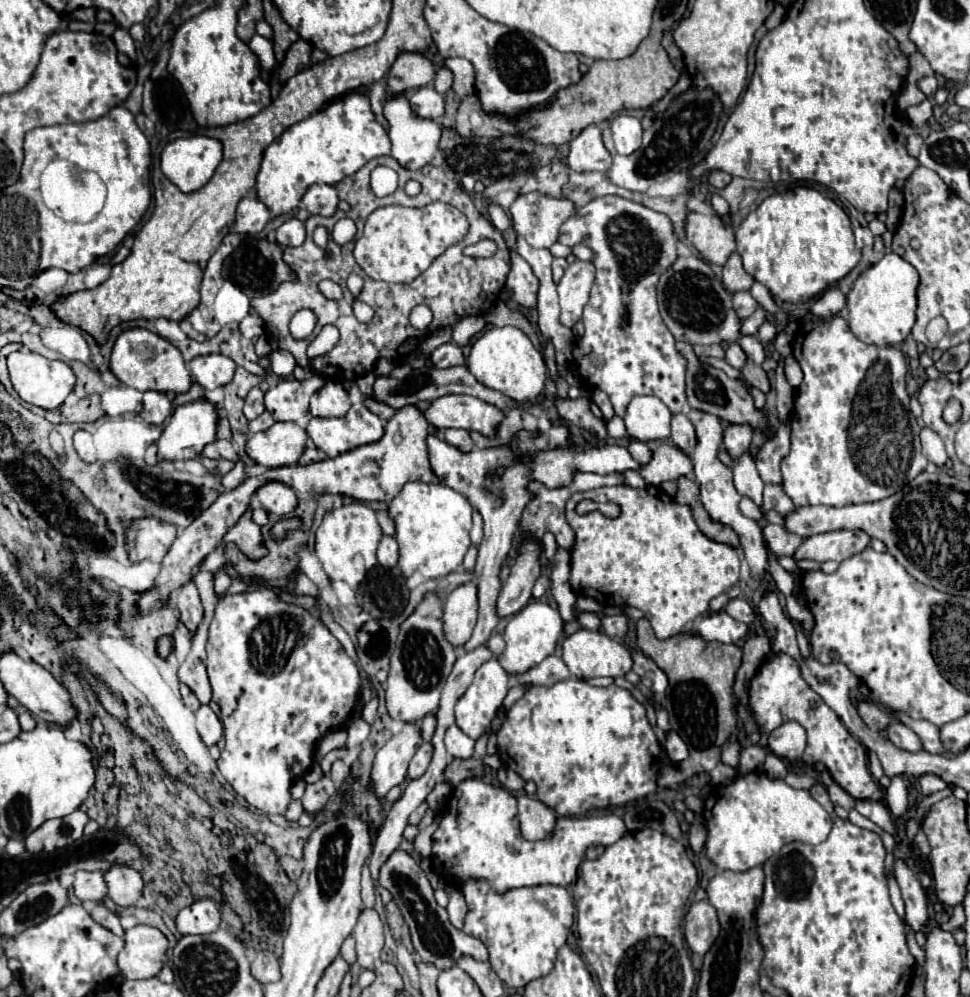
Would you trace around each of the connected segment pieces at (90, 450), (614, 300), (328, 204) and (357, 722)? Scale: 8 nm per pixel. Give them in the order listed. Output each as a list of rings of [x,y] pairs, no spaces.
[[[78,429],[74,433],[74,447],[76,447],[78,455],[84,461],[94,461],[96,459],[96,449],[94,449],[94,441],[92,441],[92,433],[88,433],[84,429]]]
[[[606,195],[606,197],[596,197],[596,199],[592,199],[590,203],[586,203],[584,207],[580,207],[580,209],[560,227],[560,239],[558,239],[558,241],[560,241],[562,245],[568,245],[568,247],[574,247],[574,245],[578,245],[578,243],[584,243],[584,245],[588,245],[588,247],[594,251],[594,255],[596,255],[594,261],[592,261],[594,267],[596,267],[596,281],[594,281],[594,285],[592,285],[590,301],[586,303],[584,315],[582,315],[586,333],[584,333],[584,337],[582,337],[580,341],[576,341],[576,347],[574,347],[574,361],[578,363],[578,375],[580,375],[582,379],[586,379],[588,385],[606,391],[608,397],[610,397],[610,401],[612,401],[612,405],[614,405],[616,415],[620,415],[620,417],[624,415],[626,405],[630,403],[630,399],[632,399],[634,395],[656,396],[664,401],[672,413],[680,413],[680,411],[684,409],[684,405],[686,405],[686,393],[684,393],[686,383],[684,383],[684,379],[686,379],[686,365],[688,365],[688,361],[686,361],[686,357],[684,357],[682,353],[676,351],[676,347],[674,347],[674,337],[670,335],[670,331],[668,331],[666,325],[662,323],[662,317],[660,317],[658,305],[656,305],[656,283],[658,283],[662,271],[666,271],[666,267],[670,267],[670,265],[674,263],[674,259],[678,257],[678,255],[676,255],[676,237],[674,237],[670,219],[666,219],[666,215],[662,215],[662,213],[658,213],[658,211],[652,211],[652,209],[648,209],[648,207],[636,203],[636,201],[628,201],[628,199],[618,197],[618,195]]]
[[[312,185],[306,195],[302,197],[304,207],[312,215],[322,215],[322,217],[332,217],[338,209],[338,191],[332,185]]]
[[[362,717],[354,719],[352,725],[348,727],[348,741],[346,741],[346,747],[348,747],[350,751],[358,749],[358,747],[368,739],[368,733],[370,733],[368,723],[366,723]]]

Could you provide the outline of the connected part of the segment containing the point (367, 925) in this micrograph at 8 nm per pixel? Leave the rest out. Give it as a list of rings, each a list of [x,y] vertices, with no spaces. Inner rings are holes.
[[[374,909],[362,911],[362,915],[354,927],[354,939],[356,939],[358,965],[362,969],[372,971],[380,963],[380,953],[384,947],[382,921]]]

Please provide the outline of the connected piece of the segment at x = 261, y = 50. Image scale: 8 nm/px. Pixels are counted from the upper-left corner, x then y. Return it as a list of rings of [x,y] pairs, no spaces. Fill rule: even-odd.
[[[254,35],[252,41],[248,43],[248,47],[258,55],[260,59],[260,67],[262,67],[262,77],[268,79],[272,67],[276,65],[276,59],[274,59],[274,51],[272,51],[272,41],[262,37],[262,35]]]

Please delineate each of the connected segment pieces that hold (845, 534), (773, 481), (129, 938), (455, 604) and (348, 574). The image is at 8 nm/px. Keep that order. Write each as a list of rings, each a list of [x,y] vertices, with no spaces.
[[[830,531],[830,533],[820,533],[804,539],[804,543],[796,549],[792,555],[794,561],[802,559],[812,559],[818,563],[824,561],[844,561],[860,551],[864,551],[870,543],[870,537],[864,531]]]
[[[783,422],[776,429],[776,433],[762,445],[760,453],[756,455],[756,469],[766,485],[780,485],[782,483],[780,463],[790,453],[790,433],[790,423]]]
[[[136,925],[124,935],[126,945],[118,955],[120,973],[126,979],[156,977],[164,965],[168,951],[166,935],[150,925]]]
[[[474,583],[462,585],[446,597],[442,607],[444,637],[456,649],[462,649],[464,643],[470,639],[476,623],[476,609],[478,601],[476,601]]]
[[[350,503],[326,513],[322,525],[316,531],[314,553],[332,581],[346,581],[352,589],[356,589],[366,577],[368,569],[376,565],[376,549],[380,539],[382,531],[376,521],[376,513],[362,503]]]

